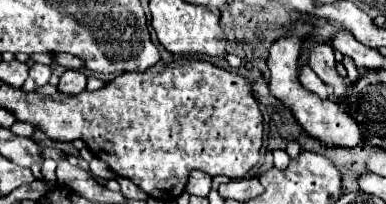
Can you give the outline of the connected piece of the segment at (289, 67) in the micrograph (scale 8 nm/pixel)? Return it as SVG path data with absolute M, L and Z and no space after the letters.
M299 22L297 26L293 26L295 30L291 30L291 34L281 36L269 50L269 58L267 58L267 68L271 72L271 80L269 80L269 90L271 94L281 100L297 118L297 122L303 126L303 130L313 136L315 140L327 144L327 146L347 146L353 148L361 142L361 130L357 126L357 122L353 122L353 118L333 100L321 100L317 94L305 90L303 86L299 86L299 78L297 78L297 58L299 58L299 50L301 50L301 40L309 36L309 26L305 26L303 22Z

